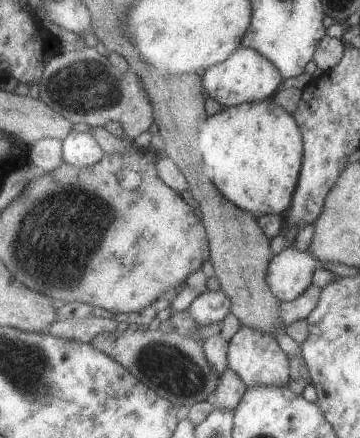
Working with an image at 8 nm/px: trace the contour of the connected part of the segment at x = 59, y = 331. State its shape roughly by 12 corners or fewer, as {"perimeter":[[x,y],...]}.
{"perimeter":[[73,318],[55,322],[48,334],[90,343],[110,334],[118,321]]}

